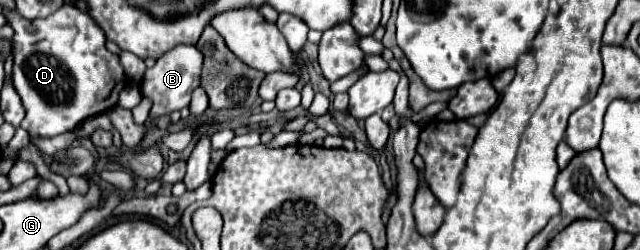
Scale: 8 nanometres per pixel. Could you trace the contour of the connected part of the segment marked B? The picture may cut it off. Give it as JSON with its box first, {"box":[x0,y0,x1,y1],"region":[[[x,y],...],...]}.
{"box":[142,45,204,119],"region":[[[178,45],[166,55],[162,55],[152,69],[146,69],[146,75],[142,79],[142,89],[144,95],[150,97],[154,103],[150,111],[150,119],[156,119],[160,115],[170,115],[172,111],[180,111],[190,103],[192,91],[196,89],[196,85],[200,85],[202,61],[204,55],[194,45]]]}

